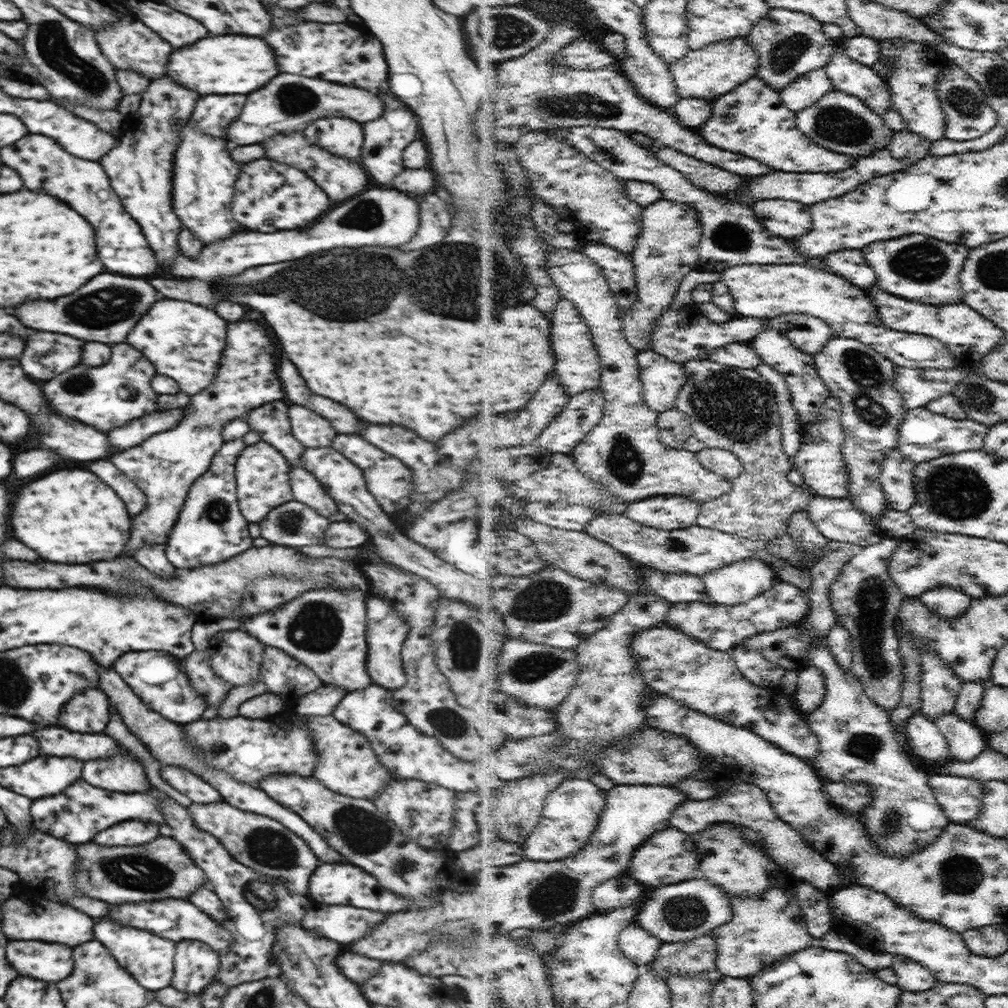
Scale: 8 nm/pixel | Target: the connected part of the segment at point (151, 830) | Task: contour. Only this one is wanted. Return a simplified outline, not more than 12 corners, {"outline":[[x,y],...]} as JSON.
{"outline":[[116,824],[94,838],[101,847],[140,846],[158,838],[156,824]]}

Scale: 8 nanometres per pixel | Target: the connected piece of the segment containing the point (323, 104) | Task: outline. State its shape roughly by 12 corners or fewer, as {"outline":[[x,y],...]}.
{"outline":[[280,74],[226,136],[251,145],[316,118],[382,116],[354,86]]}

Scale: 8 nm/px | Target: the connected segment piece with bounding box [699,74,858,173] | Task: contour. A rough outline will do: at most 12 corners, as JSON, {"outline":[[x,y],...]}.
{"outline":[[759,74],[699,131],[776,171],[840,172],[857,156],[799,127]]}

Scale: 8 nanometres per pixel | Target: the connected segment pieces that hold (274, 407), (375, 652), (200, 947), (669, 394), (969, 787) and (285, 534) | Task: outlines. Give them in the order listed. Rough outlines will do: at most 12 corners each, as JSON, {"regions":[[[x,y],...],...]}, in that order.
{"regions":[[[282,400],[254,407],[251,431],[289,464],[303,466],[306,448],[292,434]],[[369,593],[367,671],[385,689],[404,686],[408,623]],[[205,942],[176,943],[170,986],[200,995],[219,971]],[[653,349],[639,352],[645,399],[659,413],[677,408],[689,374]],[[930,774],[950,821],[983,814],[982,782]],[[294,498],[259,522],[285,547],[323,544],[330,522]]]}

